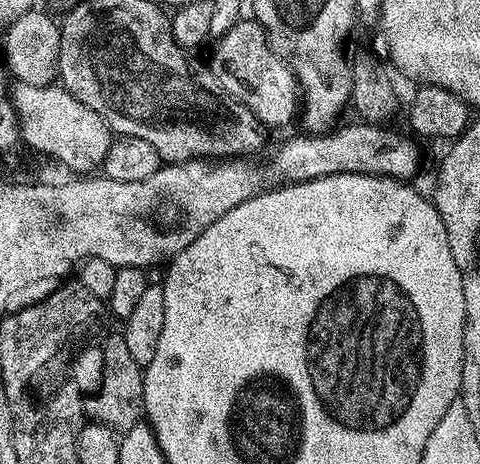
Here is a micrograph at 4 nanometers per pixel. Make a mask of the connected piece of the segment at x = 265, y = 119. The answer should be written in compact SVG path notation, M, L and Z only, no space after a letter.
M240 18L224 36L216 39L209 70L223 91L251 110L260 124L279 128L296 119L301 108L301 89L284 61L275 55L267 31L254 18Z

